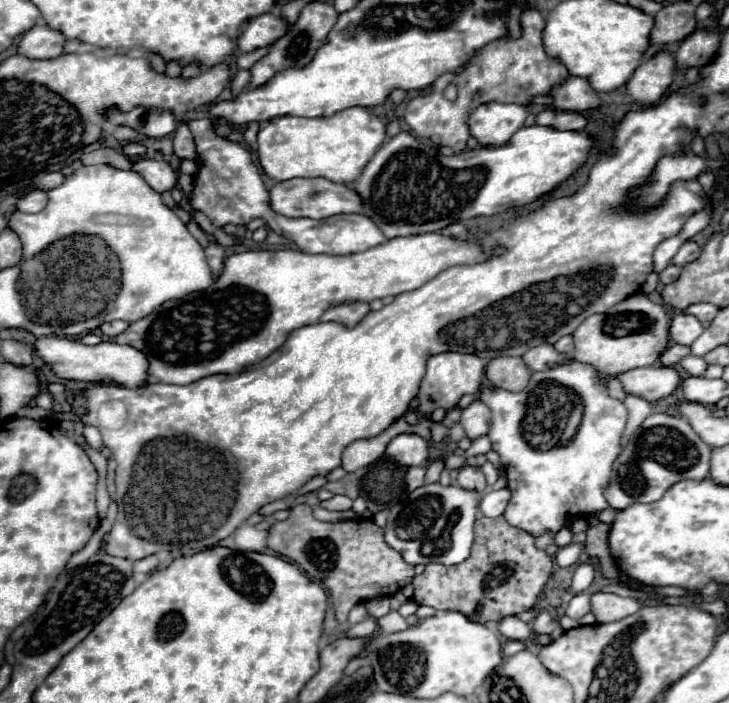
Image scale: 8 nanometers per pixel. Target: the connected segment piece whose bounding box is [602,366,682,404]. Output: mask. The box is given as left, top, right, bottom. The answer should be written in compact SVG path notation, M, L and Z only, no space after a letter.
M666 366L634 368L618 376L602 376L602 384L608 386L612 378L618 378L622 382L626 394L640 396L652 404L670 396L678 386L678 382L682 380L674 368L666 368Z

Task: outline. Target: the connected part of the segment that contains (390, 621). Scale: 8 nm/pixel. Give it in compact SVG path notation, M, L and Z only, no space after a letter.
M390 612L390 614L386 614L386 616L382 616L382 618L378 620L378 626L380 626L380 630L384 630L384 632L402 630L402 628L406 628L406 620L404 620L402 616L398 616L398 612Z

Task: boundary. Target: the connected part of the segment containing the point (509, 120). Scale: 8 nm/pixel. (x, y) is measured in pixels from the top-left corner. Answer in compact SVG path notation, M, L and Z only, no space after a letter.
M488 102L472 108L468 114L470 134L482 146L502 146L520 126L524 126L526 108L522 104Z

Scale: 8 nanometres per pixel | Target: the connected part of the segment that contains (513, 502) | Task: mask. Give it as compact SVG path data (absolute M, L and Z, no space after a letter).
M570 362L544 372L532 372L530 382L522 392L508 392L500 388L484 388L480 392L480 400L492 412L488 438L492 442L492 450L500 454L506 468L508 488L512 490L504 518L512 526L522 528L532 536L540 536L546 530L556 534L578 514L598 522L598 512L608 508L602 490L610 480L610 466L614 458L618 458L622 452L620 436L624 432L628 412L624 402L608 396L608 390L600 384L598 376L600 374L592 366Z

